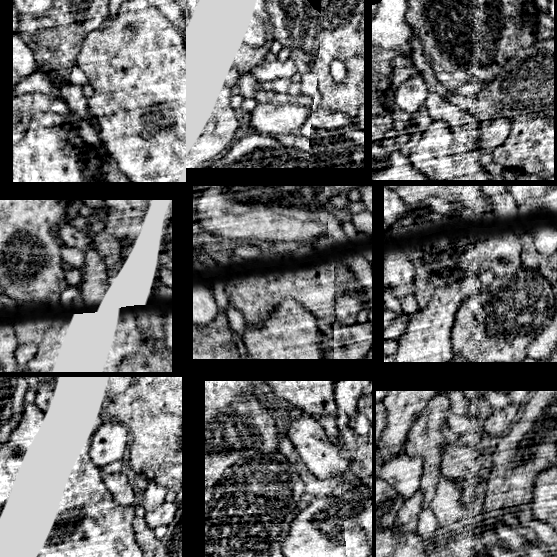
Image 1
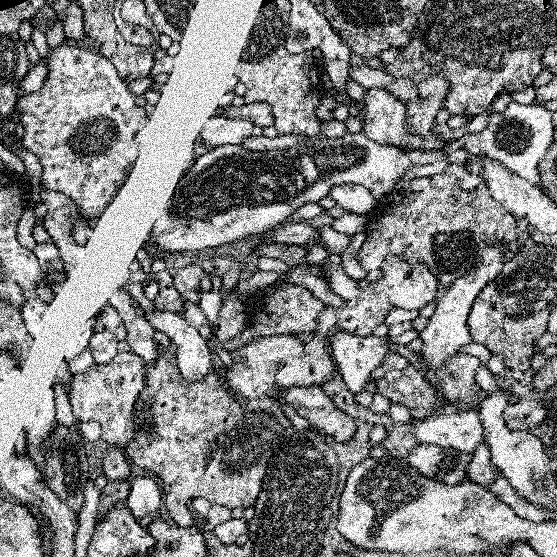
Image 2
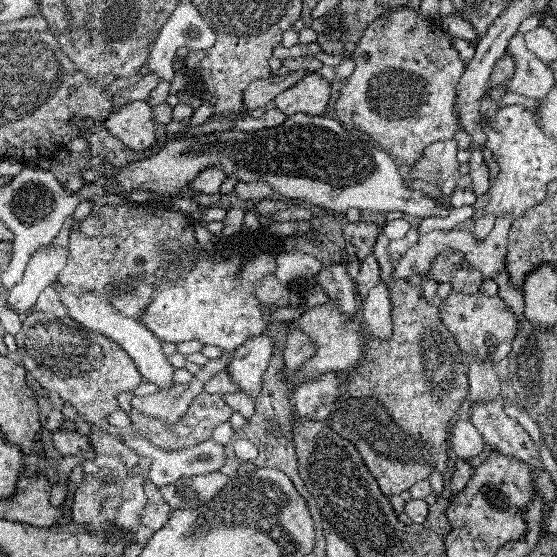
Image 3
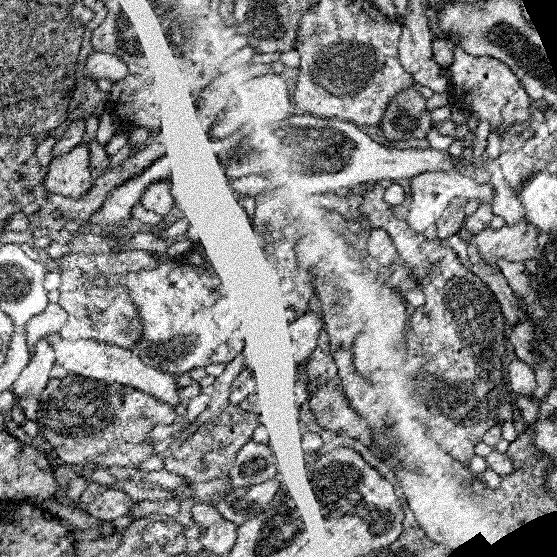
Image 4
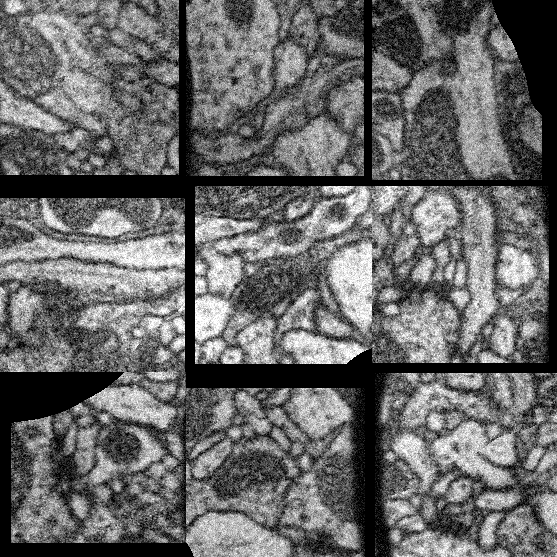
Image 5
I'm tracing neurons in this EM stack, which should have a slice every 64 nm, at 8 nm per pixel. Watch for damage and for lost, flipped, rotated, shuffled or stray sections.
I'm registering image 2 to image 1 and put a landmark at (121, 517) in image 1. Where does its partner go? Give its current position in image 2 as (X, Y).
(193, 537)

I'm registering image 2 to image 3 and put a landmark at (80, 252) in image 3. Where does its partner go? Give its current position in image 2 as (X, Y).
(483, 196)

